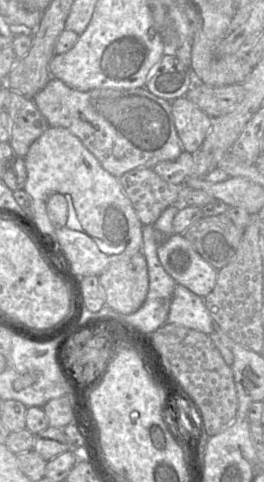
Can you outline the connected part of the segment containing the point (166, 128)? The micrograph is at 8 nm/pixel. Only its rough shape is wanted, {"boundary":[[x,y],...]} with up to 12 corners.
{"boundary":[[145,87],[32,100],[116,178],[183,151],[171,102]]}

